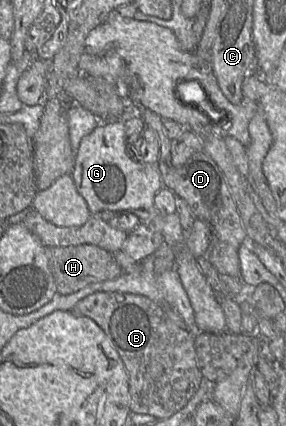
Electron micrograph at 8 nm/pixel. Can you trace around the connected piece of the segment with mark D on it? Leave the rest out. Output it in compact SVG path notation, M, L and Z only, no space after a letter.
M128 88L123 89L124 93L139 109L139 116L143 119L146 127L153 129L158 136L160 156L157 164L161 172L163 185L187 203L196 219L208 223L211 228L211 243L203 256L208 259L220 275L227 274L240 278L241 269L238 250L247 235L224 173L204 150L190 157L182 167L174 167L171 163L171 140L165 133L163 119L158 114L134 101L130 97Z

